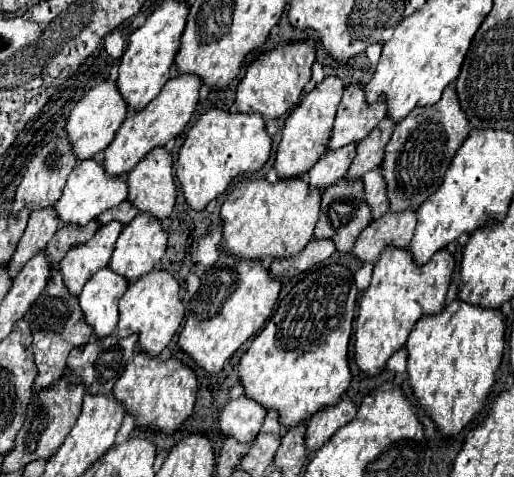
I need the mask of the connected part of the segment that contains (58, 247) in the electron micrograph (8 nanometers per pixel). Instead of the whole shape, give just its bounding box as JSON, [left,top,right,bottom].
[47,220,101,274]

